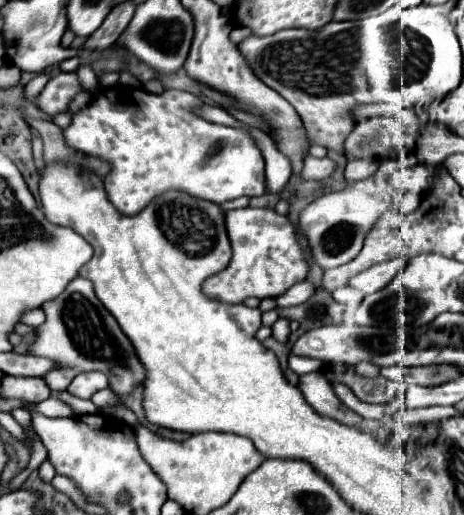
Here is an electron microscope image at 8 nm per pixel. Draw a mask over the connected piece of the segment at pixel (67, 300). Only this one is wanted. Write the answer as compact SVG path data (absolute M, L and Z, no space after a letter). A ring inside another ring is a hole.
M77 276L55 300L45 302L41 308L45 310L47 320L35 330L29 354L45 356L55 362L55 370L43 378L51 390L65 390L77 374L91 370L107 374L109 388L119 396L129 396L137 386L141 386L145 378L143 364L111 312L107 312L107 308L95 298L91 282Z

